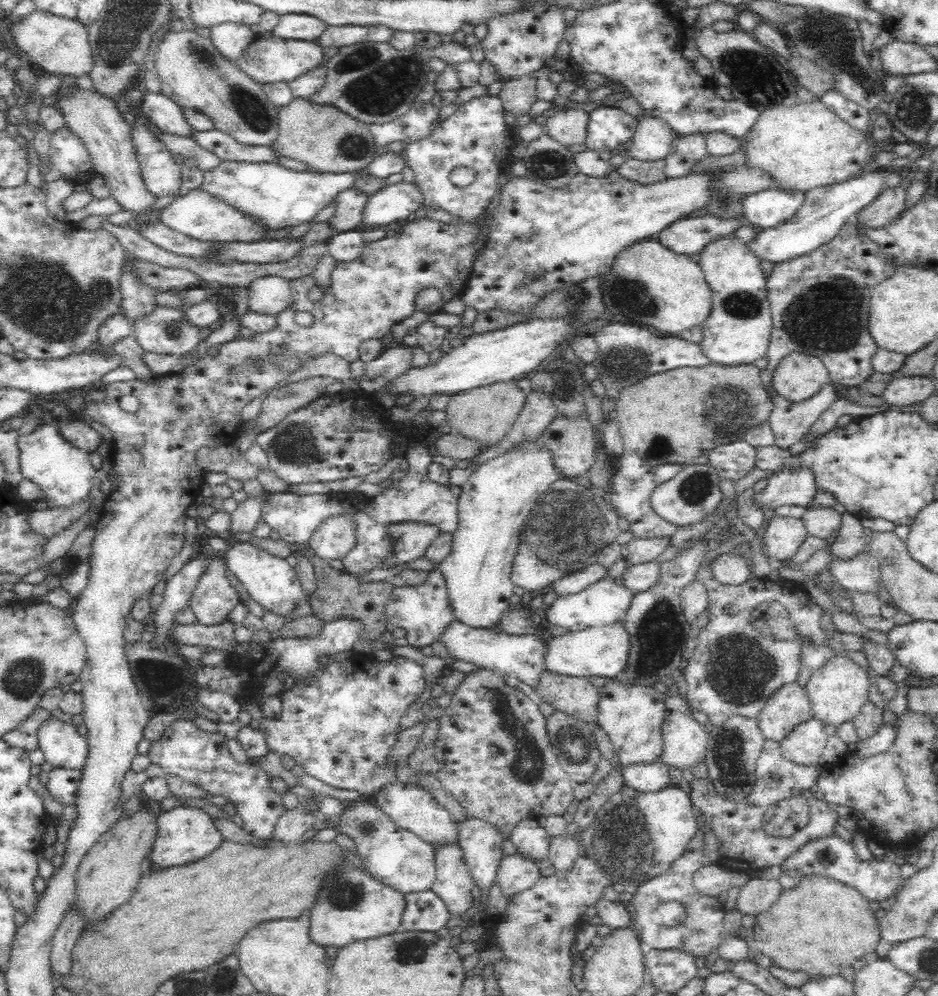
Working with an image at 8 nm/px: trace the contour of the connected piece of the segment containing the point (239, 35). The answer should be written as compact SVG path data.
M222 22L210 29L210 38L218 52L232 61L235 61L246 50L248 44L258 36L252 31L251 25L238 22Z

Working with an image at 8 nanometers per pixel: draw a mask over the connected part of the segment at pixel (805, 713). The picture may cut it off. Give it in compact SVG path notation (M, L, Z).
M797 681L784 684L784 687L773 692L768 698L766 705L762 708L757 718L762 733L764 733L764 737L780 743L790 732L792 732L796 725L811 718L811 705L809 704L805 686L800 685Z

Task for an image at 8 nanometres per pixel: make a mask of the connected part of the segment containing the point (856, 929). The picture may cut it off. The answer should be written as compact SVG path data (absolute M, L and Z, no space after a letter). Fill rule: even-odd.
M808 874L804 875L800 882L796 884L796 886L792 886L792 888L782 889L780 896L776 898L776 902L774 902L774 904L770 905L770 908L768 908L768 910L755 915L755 923L752 929L751 947L752 949L756 950L758 956L767 956L768 958L770 958L772 964L784 970L802 970L816 977L832 976L834 974L840 975L840 970L842 970L844 967L850 967L857 960L860 960L860 958L865 954L875 952L874 950L876 950L876 946L880 939L879 923L880 921L876 919L874 912L870 910L868 901L855 888L846 886L846 884L842 884L839 880L836 880L828 875Z

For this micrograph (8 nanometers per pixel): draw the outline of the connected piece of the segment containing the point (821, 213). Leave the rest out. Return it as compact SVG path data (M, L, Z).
M885 169L878 172L863 172L860 175L805 192L805 200L796 215L775 228L764 229L750 248L759 257L771 263L785 262L813 252L828 243L849 220L865 208L883 190Z

